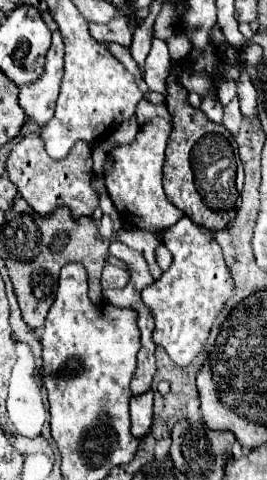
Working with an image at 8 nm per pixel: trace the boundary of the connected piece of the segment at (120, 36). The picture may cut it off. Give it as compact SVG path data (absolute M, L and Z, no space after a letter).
M115 16L107 24L89 24L89 32L93 34L95 40L99 40L103 44L115 42L115 44L121 44L121 46L129 48L131 40L133 40L133 28L129 28L127 18L123 18L123 16L121 18Z

